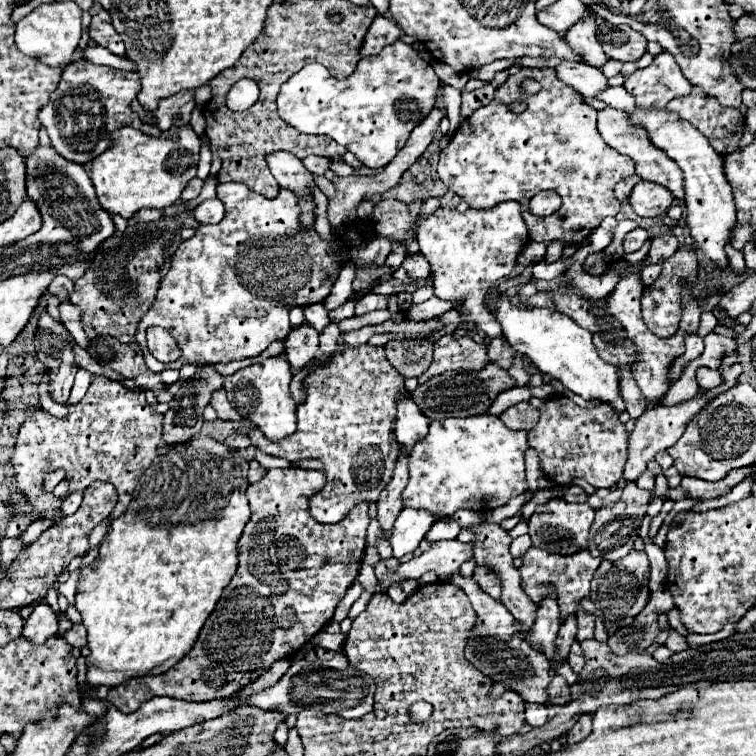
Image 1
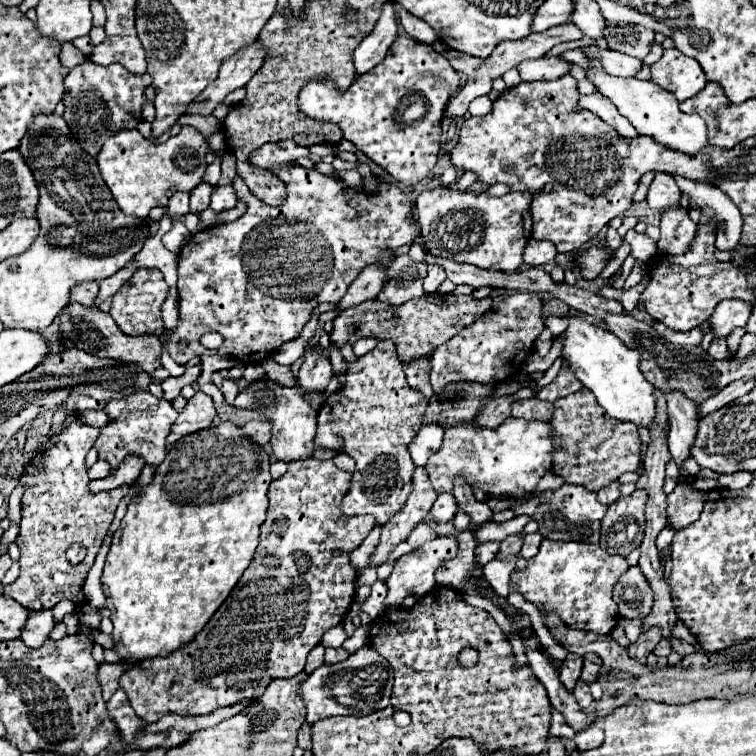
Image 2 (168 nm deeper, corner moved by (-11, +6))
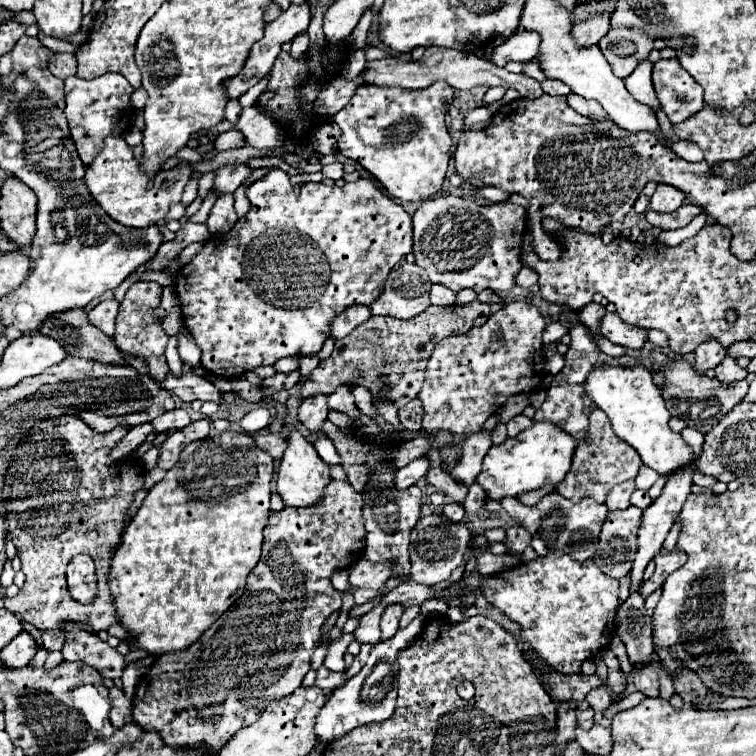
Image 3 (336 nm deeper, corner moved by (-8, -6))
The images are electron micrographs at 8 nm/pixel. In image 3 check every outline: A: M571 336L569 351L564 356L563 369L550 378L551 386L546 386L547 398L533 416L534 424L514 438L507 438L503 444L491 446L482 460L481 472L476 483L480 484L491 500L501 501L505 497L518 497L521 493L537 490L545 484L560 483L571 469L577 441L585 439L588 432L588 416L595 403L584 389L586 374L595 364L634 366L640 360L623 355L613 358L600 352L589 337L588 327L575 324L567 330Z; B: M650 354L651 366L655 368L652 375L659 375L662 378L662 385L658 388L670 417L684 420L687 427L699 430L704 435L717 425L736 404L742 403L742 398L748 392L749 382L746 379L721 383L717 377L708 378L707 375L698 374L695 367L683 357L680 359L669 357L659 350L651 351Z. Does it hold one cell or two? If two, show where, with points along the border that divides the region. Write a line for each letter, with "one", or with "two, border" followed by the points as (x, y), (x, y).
A: two, border (534, 422), (549, 420), (566, 431), (576, 441)
B: one

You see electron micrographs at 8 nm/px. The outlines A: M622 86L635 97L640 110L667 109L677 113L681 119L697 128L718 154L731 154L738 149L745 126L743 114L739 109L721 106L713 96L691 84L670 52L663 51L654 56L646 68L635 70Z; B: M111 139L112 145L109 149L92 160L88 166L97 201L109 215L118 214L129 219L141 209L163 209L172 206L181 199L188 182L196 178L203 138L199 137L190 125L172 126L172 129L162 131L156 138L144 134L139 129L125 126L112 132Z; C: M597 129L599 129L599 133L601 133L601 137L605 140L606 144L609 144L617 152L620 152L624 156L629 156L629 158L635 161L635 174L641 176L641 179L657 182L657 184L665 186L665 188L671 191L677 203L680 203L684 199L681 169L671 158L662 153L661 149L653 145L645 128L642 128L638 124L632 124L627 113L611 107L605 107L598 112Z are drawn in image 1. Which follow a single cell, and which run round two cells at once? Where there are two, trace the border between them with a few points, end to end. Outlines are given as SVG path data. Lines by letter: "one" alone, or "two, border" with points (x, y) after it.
A: two, border (694, 86), (685, 95), (674, 97), (665, 106), (666, 108)
B: one
C: one

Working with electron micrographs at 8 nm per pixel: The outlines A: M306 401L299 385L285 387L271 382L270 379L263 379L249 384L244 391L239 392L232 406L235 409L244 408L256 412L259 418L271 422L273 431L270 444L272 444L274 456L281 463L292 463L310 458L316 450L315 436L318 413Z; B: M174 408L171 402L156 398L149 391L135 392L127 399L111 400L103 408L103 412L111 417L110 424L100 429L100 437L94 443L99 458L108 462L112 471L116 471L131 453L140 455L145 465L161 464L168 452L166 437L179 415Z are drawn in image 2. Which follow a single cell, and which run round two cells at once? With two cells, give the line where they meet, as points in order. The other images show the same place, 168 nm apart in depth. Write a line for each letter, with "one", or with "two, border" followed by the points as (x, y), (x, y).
A: one
B: one

